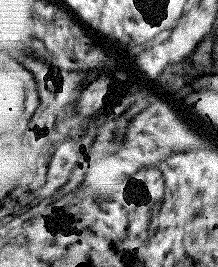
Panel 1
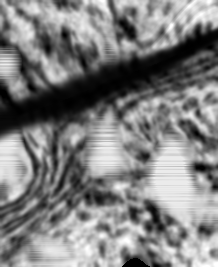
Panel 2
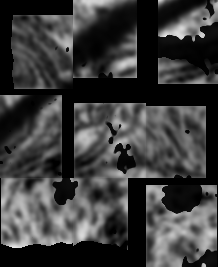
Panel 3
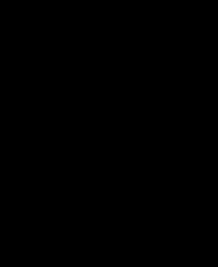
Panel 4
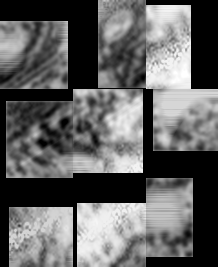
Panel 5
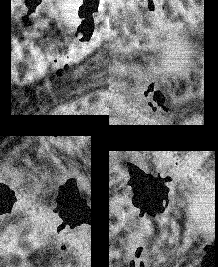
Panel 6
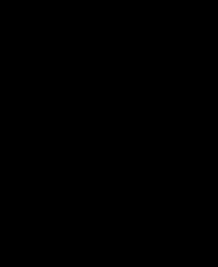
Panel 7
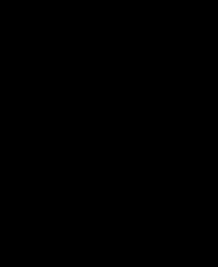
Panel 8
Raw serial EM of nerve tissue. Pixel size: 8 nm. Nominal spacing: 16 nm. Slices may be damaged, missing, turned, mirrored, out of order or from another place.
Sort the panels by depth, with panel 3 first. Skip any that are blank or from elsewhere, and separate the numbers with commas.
3, 5, 1, 6, 2

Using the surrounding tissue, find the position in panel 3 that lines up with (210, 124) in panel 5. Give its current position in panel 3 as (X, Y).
(193, 220)

